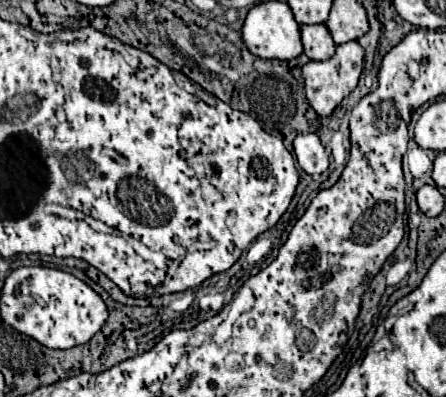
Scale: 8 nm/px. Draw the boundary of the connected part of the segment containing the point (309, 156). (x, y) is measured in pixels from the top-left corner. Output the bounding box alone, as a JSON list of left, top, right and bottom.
[294,134,328,176]

